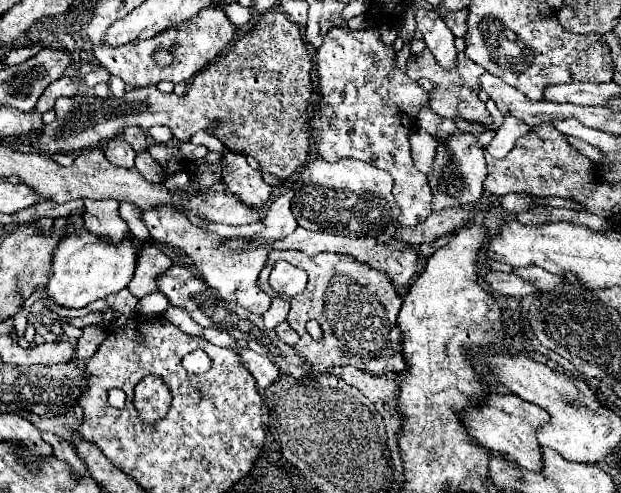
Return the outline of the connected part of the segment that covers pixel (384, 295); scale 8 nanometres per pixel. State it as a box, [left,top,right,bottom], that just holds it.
[259,250,407,374]

